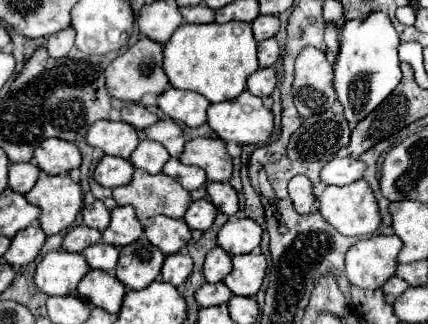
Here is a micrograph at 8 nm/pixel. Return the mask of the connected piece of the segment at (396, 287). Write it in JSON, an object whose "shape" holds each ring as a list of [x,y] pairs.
{"shape":[[[397,276],[389,278],[389,280],[381,286],[387,304],[393,304],[393,302],[397,300],[397,296],[399,296],[401,292],[405,292],[407,288],[409,288],[409,284],[405,284],[405,280],[401,280],[401,278],[397,278]]]}

